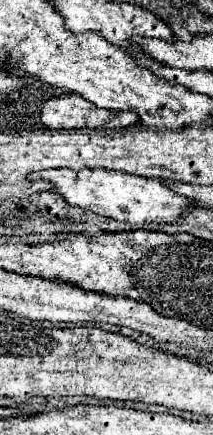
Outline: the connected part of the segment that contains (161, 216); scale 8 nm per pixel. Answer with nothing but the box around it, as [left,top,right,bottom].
[29,168,195,224]

